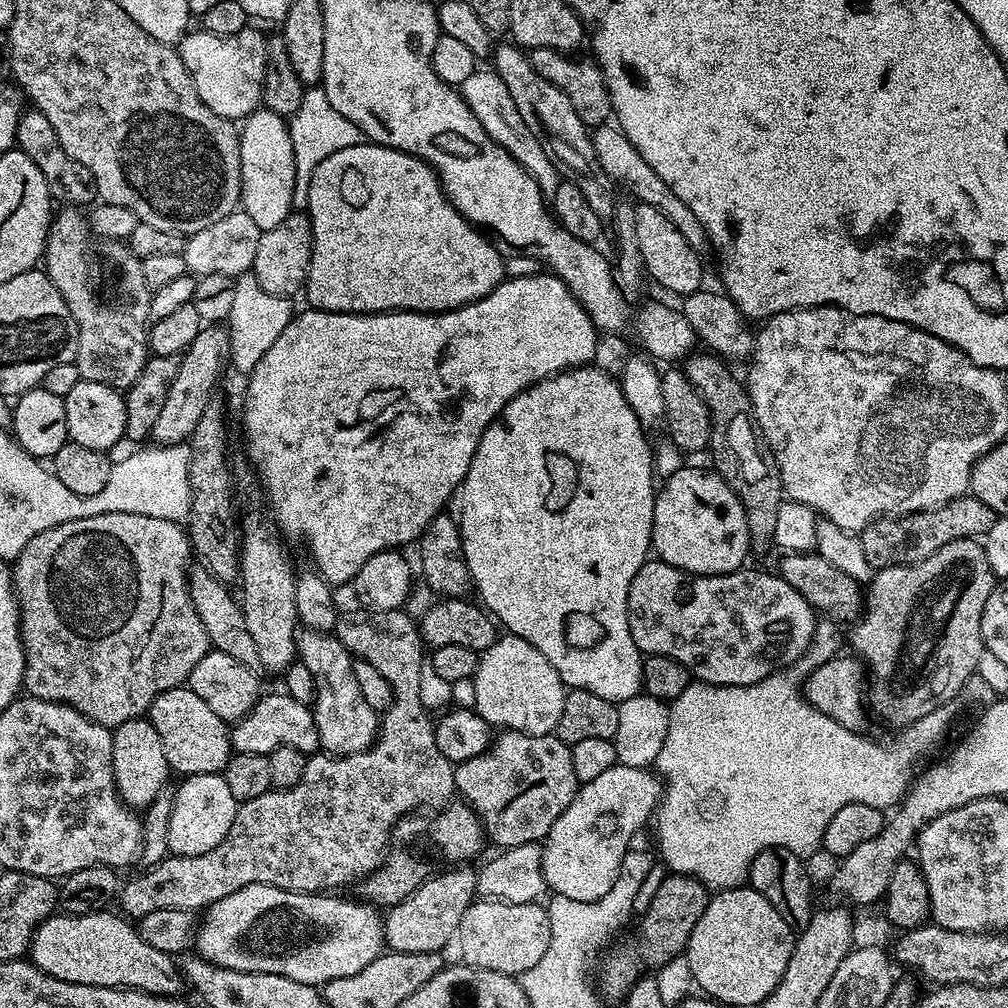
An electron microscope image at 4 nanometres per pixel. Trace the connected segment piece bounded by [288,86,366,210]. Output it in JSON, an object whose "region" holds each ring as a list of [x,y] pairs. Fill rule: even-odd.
{"region":[[[305,87],[304,97],[298,110],[288,120],[290,142],[294,146],[294,170],[296,171],[296,185],[294,186],[293,209],[304,210],[308,206],[310,194],[310,178],[312,171],[330,154],[338,154],[338,150],[346,150],[346,146],[365,143],[366,137],[350,118],[342,118],[334,106],[330,106],[330,98],[326,98],[323,87]]]}

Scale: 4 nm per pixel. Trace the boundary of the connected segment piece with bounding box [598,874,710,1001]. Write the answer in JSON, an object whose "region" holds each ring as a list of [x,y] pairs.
{"region":[[[666,876],[668,877],[657,886],[632,940],[626,941],[625,944],[617,943],[603,957],[604,965],[602,960],[598,968],[598,992],[601,997],[609,996],[610,999],[619,1001],[628,995],[634,982],[641,976],[649,970],[656,970],[652,968],[660,968],[663,964],[670,963],[679,952],[681,955],[687,949],[690,934],[694,934],[694,926],[698,926],[698,918],[702,918],[702,910],[706,910],[708,905],[710,889],[692,876]]]}

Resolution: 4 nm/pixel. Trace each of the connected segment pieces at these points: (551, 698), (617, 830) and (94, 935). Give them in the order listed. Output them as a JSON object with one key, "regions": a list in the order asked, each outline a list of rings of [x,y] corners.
{"regions":[[[[512,633],[497,637],[495,643],[481,653],[477,659],[472,682],[475,692],[473,709],[484,721],[490,726],[507,731],[524,732],[528,736],[547,736],[555,731],[568,693],[566,685],[561,681],[561,676],[554,670],[554,666],[550,666],[546,656],[530,645],[530,642],[526,642],[525,639],[518,638]]],[[[617,763],[610,770],[605,770],[594,782],[580,784],[576,789],[576,797],[566,806],[566,810],[550,826],[547,836],[542,841],[542,870],[545,885],[555,895],[574,898],[574,902],[594,902],[614,886],[614,878],[618,878],[618,870],[622,866],[622,858],[633,847],[632,839],[636,831],[653,819],[661,801],[662,780],[655,771],[647,768],[635,768]]],[[[112,910],[87,912],[80,916],[49,916],[32,935],[31,963],[62,982],[103,988],[131,988],[132,991],[156,996],[177,997],[184,988],[184,979],[181,969],[173,962],[175,959],[169,953],[155,950],[140,936],[139,929],[129,919],[120,916]]]]}

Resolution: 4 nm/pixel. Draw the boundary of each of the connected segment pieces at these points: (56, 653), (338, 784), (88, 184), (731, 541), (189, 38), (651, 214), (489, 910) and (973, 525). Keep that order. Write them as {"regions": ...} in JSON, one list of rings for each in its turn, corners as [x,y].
{"regions":[[[[119,512],[118,514],[98,514],[94,518],[78,518],[70,522],[62,522],[62,526],[54,526],[50,530],[42,530],[42,534],[38,534],[35,538],[30,538],[30,542],[26,542],[26,550],[22,550],[22,554],[18,554],[14,563],[11,565],[12,589],[16,591],[16,605],[20,607],[20,640],[24,644],[23,691],[27,695],[38,698],[39,700],[53,700],[55,704],[68,704],[74,710],[81,712],[86,718],[90,718],[94,722],[98,722],[102,727],[111,730],[122,726],[122,722],[141,719],[147,713],[149,706],[152,705],[154,698],[158,694],[162,694],[171,688],[181,687],[187,681],[189,674],[194,670],[194,666],[198,666],[200,659],[210,651],[208,635],[198,618],[198,612],[194,610],[194,602],[190,602],[190,594],[188,593],[188,571],[191,556],[192,546],[188,542],[188,533],[177,521],[163,520],[162,518],[146,518],[146,514],[122,514]]],[[[359,610],[360,612],[341,611],[336,617],[336,626],[334,634],[346,647],[353,657],[370,662],[386,682],[390,682],[392,687],[392,705],[383,713],[382,719],[378,724],[378,739],[373,743],[367,752],[350,752],[347,754],[312,754],[304,761],[304,773],[302,778],[292,788],[278,788],[269,790],[258,798],[250,798],[243,801],[237,807],[236,817],[222,842],[214,846],[214,850],[206,850],[206,854],[201,856],[173,856],[171,854],[164,857],[158,864],[145,867],[145,872],[140,872],[137,876],[132,876],[128,881],[121,883],[118,888],[118,904],[125,908],[123,911],[129,917],[139,918],[145,916],[150,910],[186,910],[187,912],[196,912],[197,910],[206,910],[219,899],[226,898],[227,895],[234,894],[235,891],[242,890],[243,887],[250,886],[252,883],[262,883],[266,886],[277,887],[278,890],[292,892],[306,892],[309,894],[324,894],[329,890],[340,890],[343,884],[359,882],[365,876],[369,876],[375,868],[384,863],[384,857],[388,855],[390,847],[390,837],[392,829],[397,827],[400,815],[412,814],[417,811],[419,804],[425,804],[425,809],[439,810],[453,799],[456,792],[456,783],[454,782],[454,765],[451,760],[447,760],[438,750],[436,741],[436,730],[433,717],[428,717],[428,712],[424,709],[424,704],[420,701],[420,679],[426,676],[426,645],[424,639],[420,636],[420,629],[415,619],[411,620],[404,610]]],[[[35,110],[21,111],[16,127],[15,147],[26,154],[26,158],[30,158],[30,162],[34,162],[38,170],[42,170],[42,178],[46,178],[48,193],[52,195],[53,201],[64,206],[85,206],[84,204],[91,205],[97,199],[94,174],[90,174],[90,170],[82,166],[82,162],[62,150],[62,142],[58,142],[58,130],[54,130],[46,114]]],[[[682,466],[673,476],[663,481],[664,488],[662,484],[656,493],[651,551],[659,559],[683,572],[693,572],[699,576],[717,576],[743,569],[746,564],[744,559],[750,556],[750,545],[742,502],[738,502],[734,490],[730,490],[728,483],[718,473],[705,468]]],[[[255,26],[243,28],[238,30],[238,34],[229,36],[192,30],[180,39],[178,51],[194,82],[194,90],[198,90],[198,98],[202,98],[202,102],[206,102],[214,114],[240,122],[261,107],[260,95],[270,60],[268,44]]],[[[637,203],[634,208],[634,230],[644,270],[650,280],[652,276],[654,283],[661,284],[666,291],[673,292],[677,298],[701,291],[703,284],[700,283],[704,280],[704,268],[700,265],[701,253],[695,252],[690,242],[686,242],[686,238],[678,234],[674,222],[670,222],[666,214],[654,210],[654,206],[649,204]]],[[[477,899],[462,914],[458,933],[459,959],[472,968],[494,970],[521,977],[530,966],[538,966],[550,946],[550,918],[543,903],[507,904],[505,900]]],[[[965,494],[944,504],[932,512],[912,512],[906,516],[880,517],[864,527],[859,533],[859,541],[866,558],[877,569],[890,566],[917,564],[934,554],[942,546],[955,540],[971,540],[988,535],[990,526],[997,520],[996,513],[990,510],[978,498]]]]}

